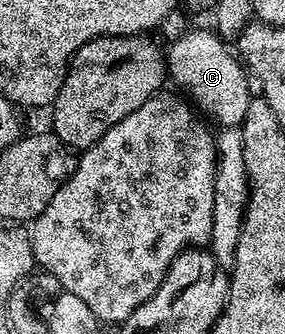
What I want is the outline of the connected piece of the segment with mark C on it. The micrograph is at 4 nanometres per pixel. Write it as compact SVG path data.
M193 28L187 34L183 34L183 38L168 45L167 72L171 80L182 88L180 91L206 117L214 116L221 126L240 126L245 123L245 115L251 106L250 77L242 61L234 55L231 48L229 53L229 48L230 45L222 40L217 32L209 32L207 28Z

